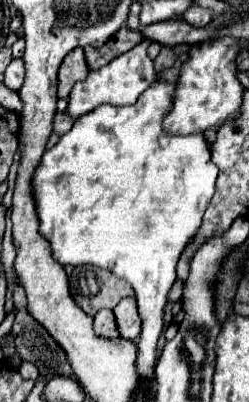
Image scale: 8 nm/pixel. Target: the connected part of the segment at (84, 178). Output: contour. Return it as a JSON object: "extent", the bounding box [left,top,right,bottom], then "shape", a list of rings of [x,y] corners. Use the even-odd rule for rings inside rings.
{"extent":[33,78,217,382],"shape":[[[157,78],[133,106],[115,108],[105,104],[81,116],[73,128],[43,154],[33,178],[35,204],[41,222],[39,232],[51,244],[55,260],[63,266],[91,264],[105,268],[133,286],[143,322],[137,346],[137,370],[145,382],[153,378],[155,348],[163,328],[163,310],[167,306],[167,294],[175,282],[179,256],[201,226],[217,178],[217,166],[211,162],[211,150],[203,134],[173,136],[163,130],[163,118],[173,106],[175,86],[175,82]]]}

